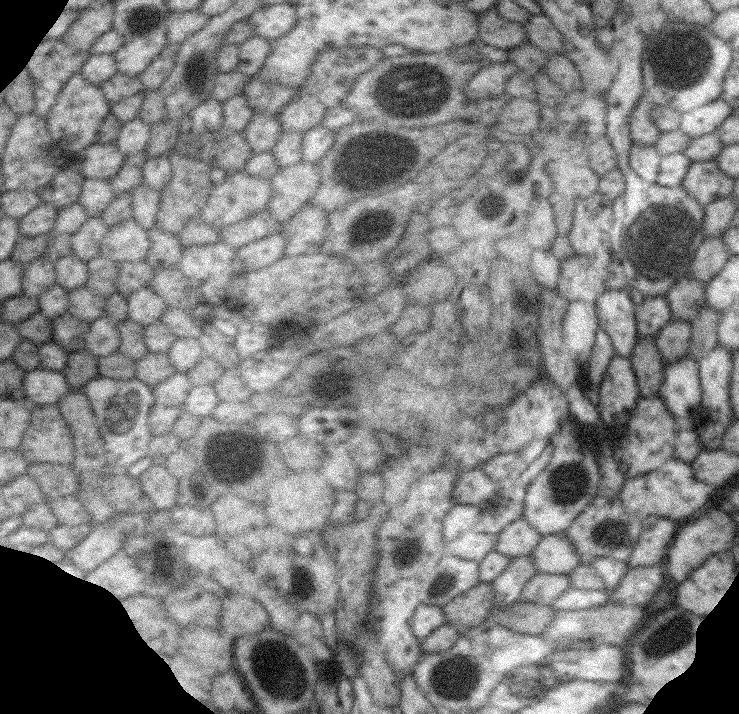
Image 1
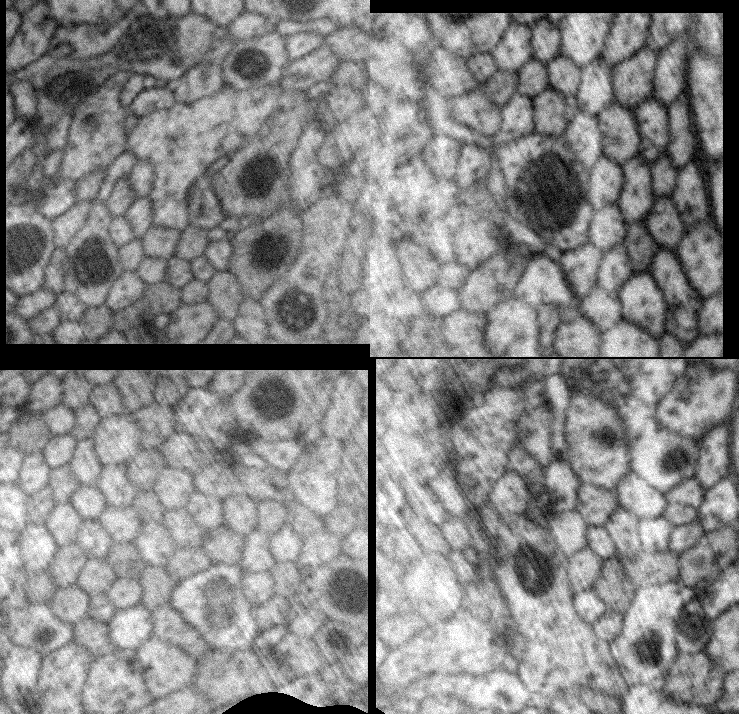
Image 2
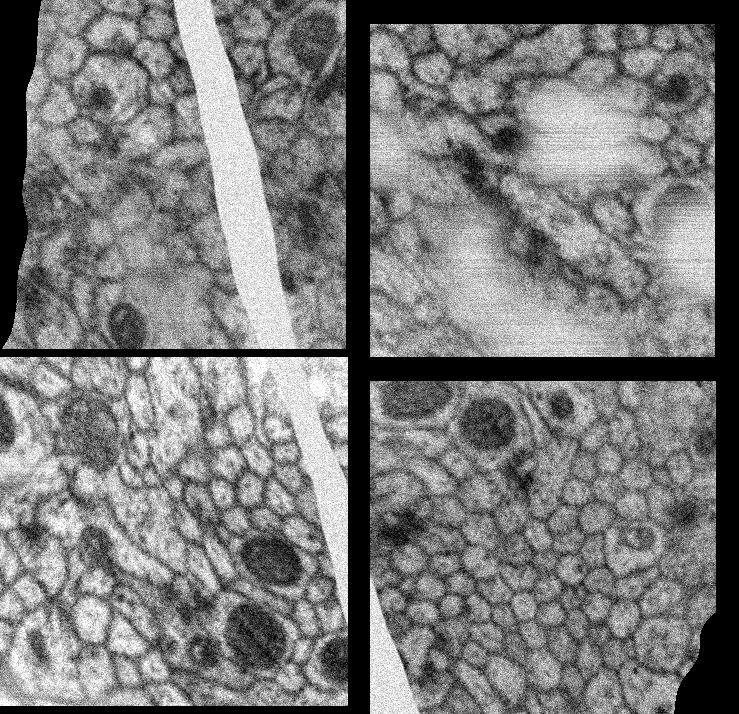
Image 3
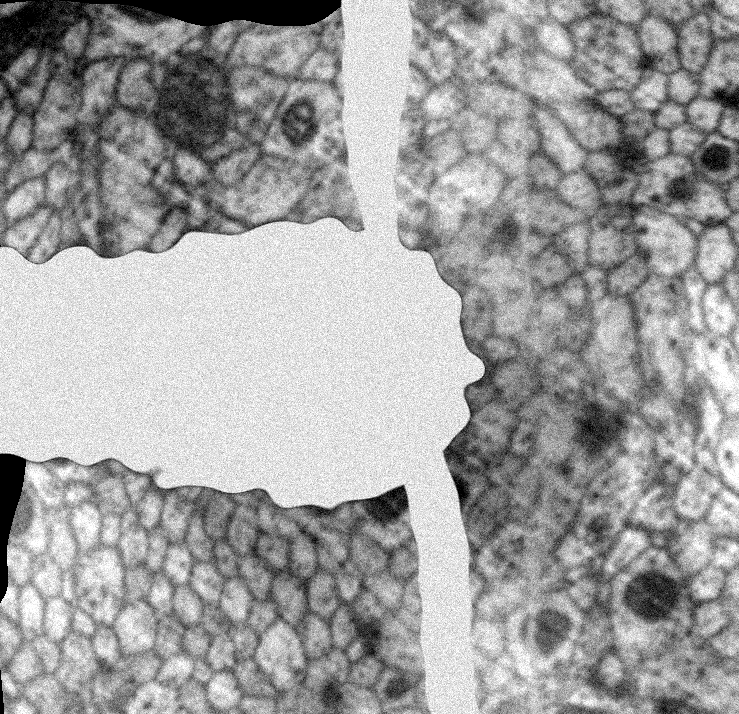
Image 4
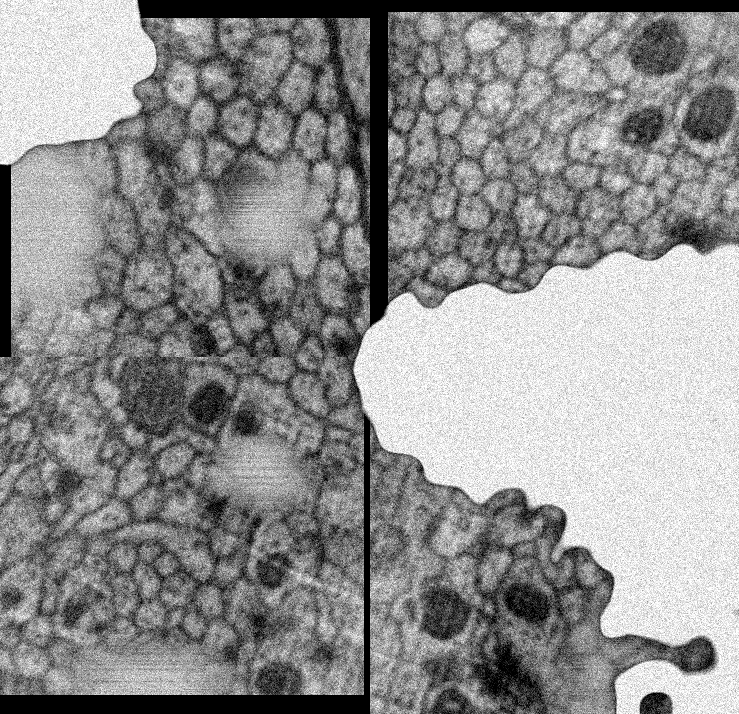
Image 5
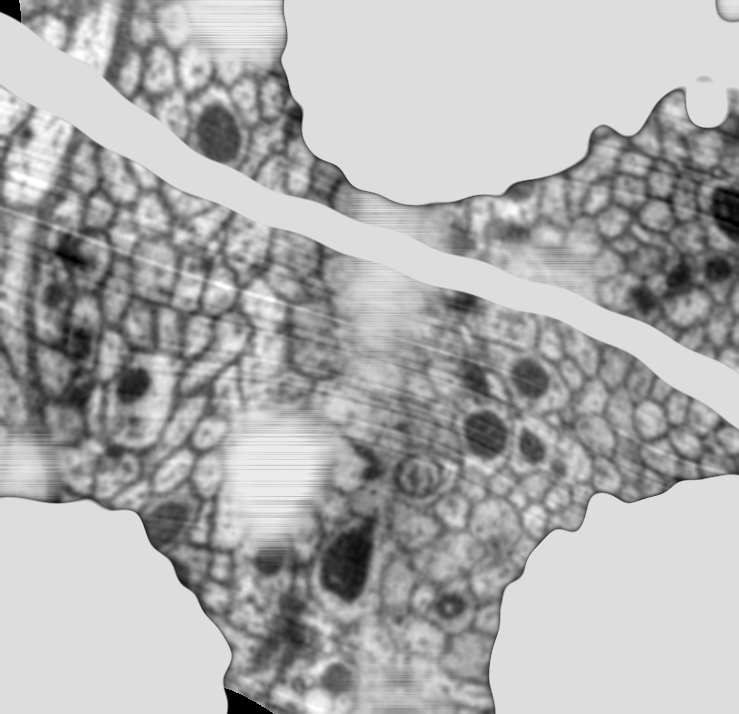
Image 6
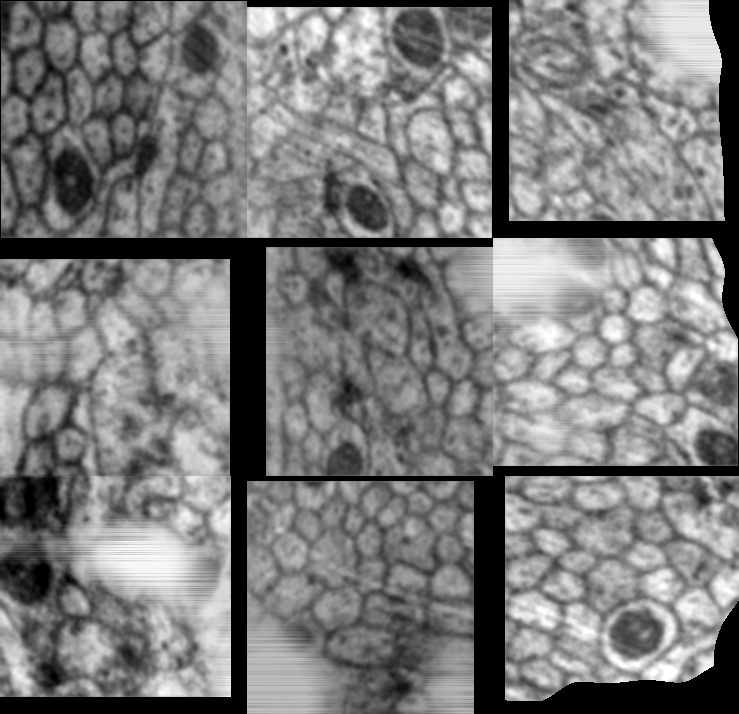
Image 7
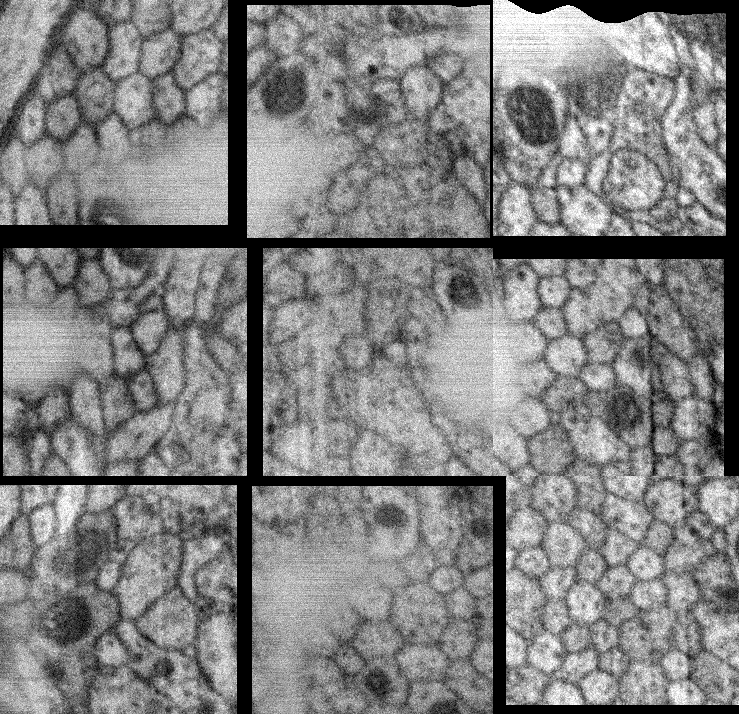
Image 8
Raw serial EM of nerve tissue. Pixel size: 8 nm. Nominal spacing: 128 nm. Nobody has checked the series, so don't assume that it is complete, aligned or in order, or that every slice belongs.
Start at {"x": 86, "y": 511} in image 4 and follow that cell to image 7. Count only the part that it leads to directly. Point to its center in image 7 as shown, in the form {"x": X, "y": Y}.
{"x": 683, "y": 365}

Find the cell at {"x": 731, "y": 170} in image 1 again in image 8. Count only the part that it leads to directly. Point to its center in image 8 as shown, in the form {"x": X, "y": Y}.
{"x": 109, "y": 136}

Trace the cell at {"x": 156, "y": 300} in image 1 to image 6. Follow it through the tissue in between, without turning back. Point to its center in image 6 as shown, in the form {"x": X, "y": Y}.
{"x": 606, "y": 480}

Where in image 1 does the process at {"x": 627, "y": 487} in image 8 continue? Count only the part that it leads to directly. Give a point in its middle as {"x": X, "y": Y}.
{"x": 129, "y": 242}

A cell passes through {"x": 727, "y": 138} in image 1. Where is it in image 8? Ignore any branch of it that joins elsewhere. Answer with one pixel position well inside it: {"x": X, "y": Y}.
{"x": 132, "y": 103}

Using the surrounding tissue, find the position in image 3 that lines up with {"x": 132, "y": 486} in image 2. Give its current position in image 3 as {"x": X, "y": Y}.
{"x": 526, "y": 561}

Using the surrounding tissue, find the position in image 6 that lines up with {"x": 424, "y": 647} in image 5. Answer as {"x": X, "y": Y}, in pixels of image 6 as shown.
{"x": 362, "y": 608}

